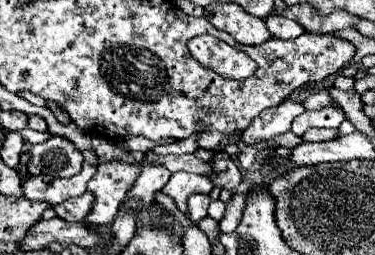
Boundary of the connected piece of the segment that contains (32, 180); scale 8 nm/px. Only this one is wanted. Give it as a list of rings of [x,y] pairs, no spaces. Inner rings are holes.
[[[85,161],[81,173],[69,179],[53,179],[49,175],[29,175],[27,181],[23,183],[23,195],[31,201],[45,201],[51,207],[55,207],[71,197],[83,195],[95,171],[97,167]]]

